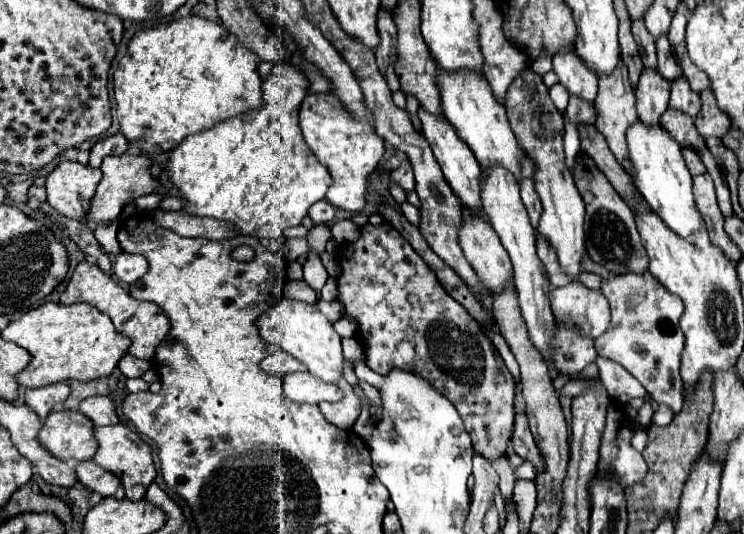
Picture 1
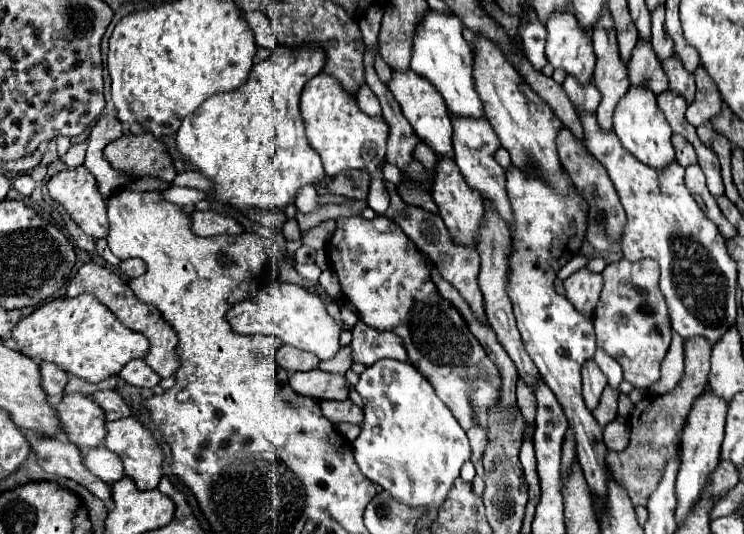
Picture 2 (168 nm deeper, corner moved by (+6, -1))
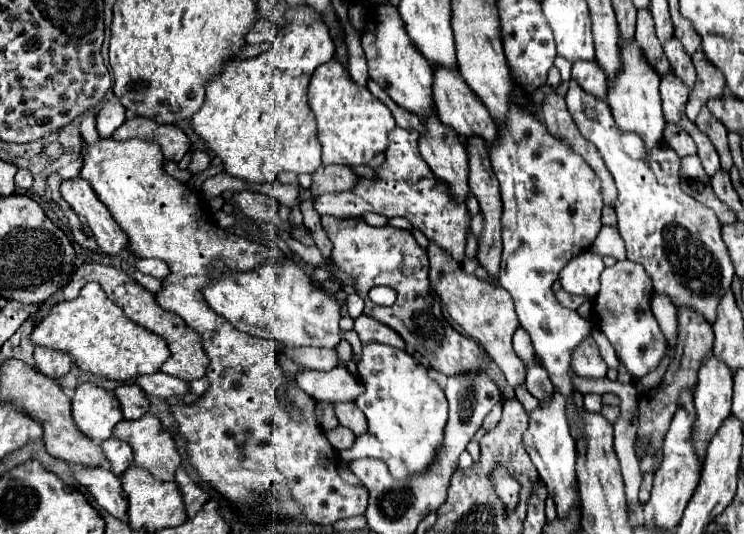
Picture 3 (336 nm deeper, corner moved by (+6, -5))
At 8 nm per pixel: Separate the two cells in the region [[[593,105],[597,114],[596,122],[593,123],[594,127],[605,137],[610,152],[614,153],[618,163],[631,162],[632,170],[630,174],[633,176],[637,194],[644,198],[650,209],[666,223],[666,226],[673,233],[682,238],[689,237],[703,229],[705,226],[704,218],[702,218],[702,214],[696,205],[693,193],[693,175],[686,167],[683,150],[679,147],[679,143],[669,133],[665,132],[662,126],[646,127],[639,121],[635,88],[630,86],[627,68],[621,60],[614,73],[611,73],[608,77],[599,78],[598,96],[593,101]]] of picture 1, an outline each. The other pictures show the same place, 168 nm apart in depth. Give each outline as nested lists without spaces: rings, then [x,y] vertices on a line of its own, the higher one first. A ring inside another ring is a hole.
[[[621,60],[614,73],[611,73],[608,77],[599,78],[598,96],[593,101],[593,105],[597,114],[596,122],[593,123],[594,127],[605,137],[610,152],[614,153],[618,163],[625,164],[629,160],[626,134],[629,127],[639,121],[639,117],[636,107],[635,88],[630,86],[627,68]]]
[[[638,121],[626,134],[629,162],[631,162],[637,194],[644,198],[650,209],[666,223],[673,233],[682,238],[698,233],[705,226],[693,193],[693,175],[686,167],[679,143],[660,125],[646,127]]]

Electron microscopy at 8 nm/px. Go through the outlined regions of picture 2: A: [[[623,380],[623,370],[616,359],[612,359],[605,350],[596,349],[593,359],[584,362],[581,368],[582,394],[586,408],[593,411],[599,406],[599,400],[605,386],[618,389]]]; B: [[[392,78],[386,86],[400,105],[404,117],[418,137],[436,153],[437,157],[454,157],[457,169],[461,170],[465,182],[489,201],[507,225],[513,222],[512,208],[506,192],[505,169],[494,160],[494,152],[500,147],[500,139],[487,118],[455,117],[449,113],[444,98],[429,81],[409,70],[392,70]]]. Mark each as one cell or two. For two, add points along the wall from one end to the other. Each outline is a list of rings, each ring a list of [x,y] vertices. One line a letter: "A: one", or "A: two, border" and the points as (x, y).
A: two, border (593, 359), (605, 375), (607, 384)
B: two, border (452, 116), (450, 123), (453, 156)

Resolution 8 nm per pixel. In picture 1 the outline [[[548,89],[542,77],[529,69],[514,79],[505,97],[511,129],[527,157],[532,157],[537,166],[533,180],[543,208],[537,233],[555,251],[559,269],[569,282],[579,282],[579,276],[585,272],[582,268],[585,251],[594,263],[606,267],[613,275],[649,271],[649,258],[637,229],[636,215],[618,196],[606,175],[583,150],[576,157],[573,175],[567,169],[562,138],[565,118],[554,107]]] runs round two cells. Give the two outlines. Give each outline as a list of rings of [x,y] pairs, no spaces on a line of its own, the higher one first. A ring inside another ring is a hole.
[[[525,70],[510,84],[505,97],[505,107],[508,122],[519,144],[527,157],[534,159],[537,166],[533,180],[543,210],[536,231],[545,243],[548,243],[549,248],[555,251],[559,269],[569,278],[569,282],[579,282],[579,276],[585,272],[582,259],[587,251],[584,232],[585,203],[576,188],[573,175],[564,163],[562,137],[565,133],[565,118],[554,107],[548,89],[540,75],[536,75],[533,70]]]
[[[583,150],[576,157],[573,172],[574,183],[585,203],[585,246],[589,258],[613,275],[649,271],[649,258],[637,229],[636,215],[618,196],[606,175]]]

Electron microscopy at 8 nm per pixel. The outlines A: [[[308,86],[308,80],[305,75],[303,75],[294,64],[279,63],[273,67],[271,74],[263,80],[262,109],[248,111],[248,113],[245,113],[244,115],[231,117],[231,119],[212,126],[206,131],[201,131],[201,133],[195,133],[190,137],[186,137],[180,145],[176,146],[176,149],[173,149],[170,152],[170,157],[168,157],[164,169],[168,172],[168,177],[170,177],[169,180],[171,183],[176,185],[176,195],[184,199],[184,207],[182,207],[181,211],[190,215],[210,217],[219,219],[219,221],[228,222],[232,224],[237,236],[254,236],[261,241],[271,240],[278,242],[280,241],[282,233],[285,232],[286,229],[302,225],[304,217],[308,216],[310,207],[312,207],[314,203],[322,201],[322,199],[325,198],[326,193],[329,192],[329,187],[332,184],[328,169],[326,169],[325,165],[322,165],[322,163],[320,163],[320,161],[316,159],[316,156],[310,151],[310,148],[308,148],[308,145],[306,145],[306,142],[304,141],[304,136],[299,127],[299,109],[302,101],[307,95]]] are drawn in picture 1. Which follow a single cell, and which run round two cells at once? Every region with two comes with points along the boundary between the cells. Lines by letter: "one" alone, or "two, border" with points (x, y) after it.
A: one

